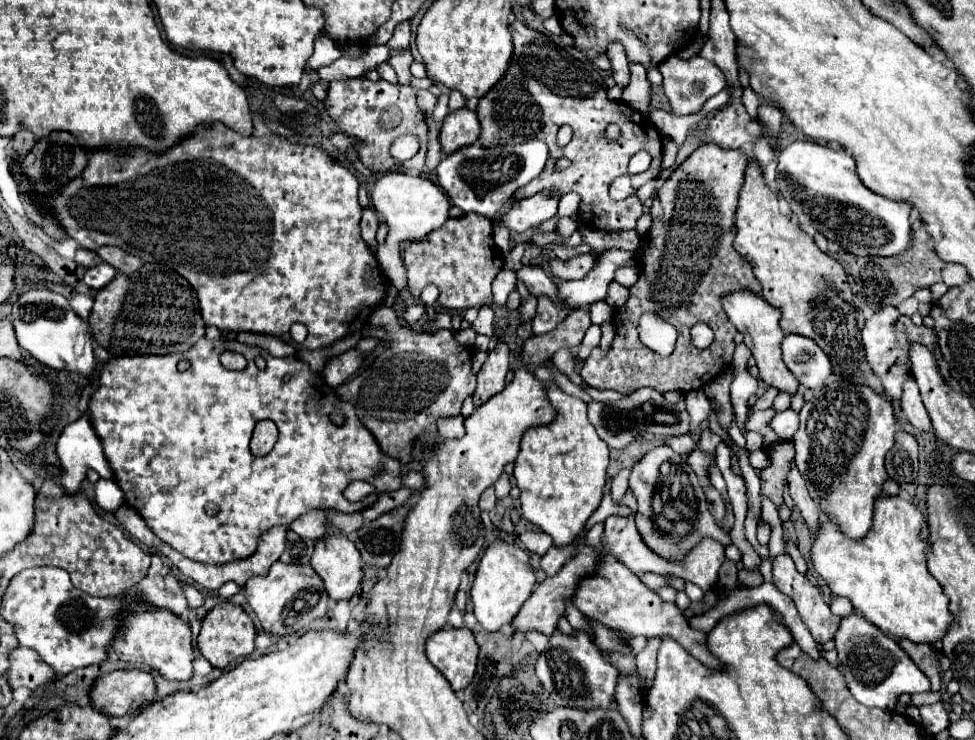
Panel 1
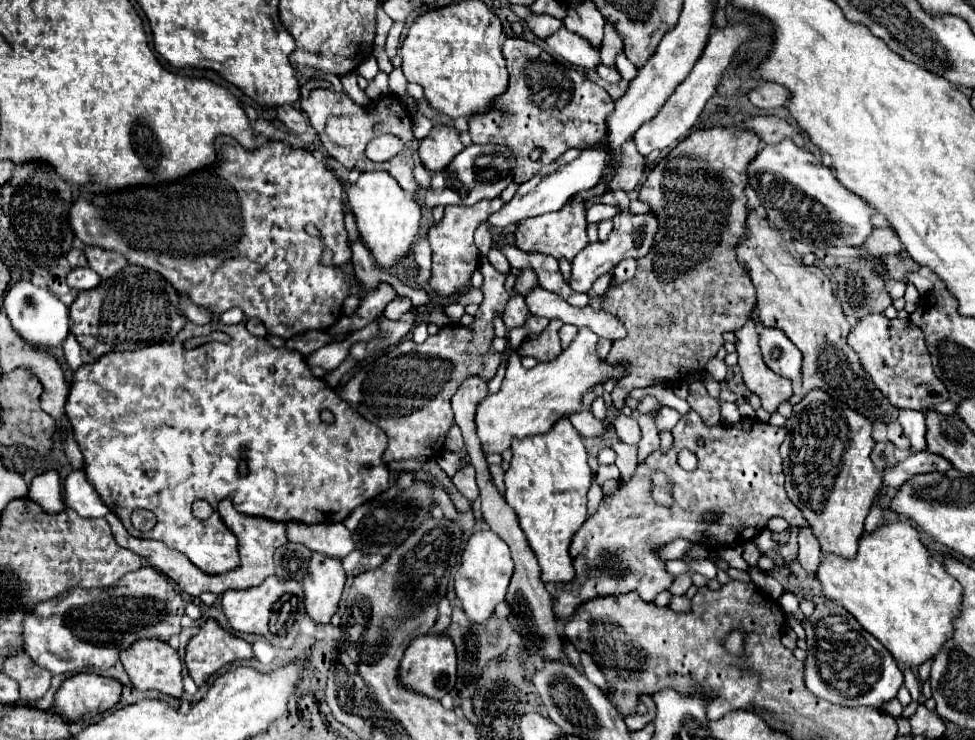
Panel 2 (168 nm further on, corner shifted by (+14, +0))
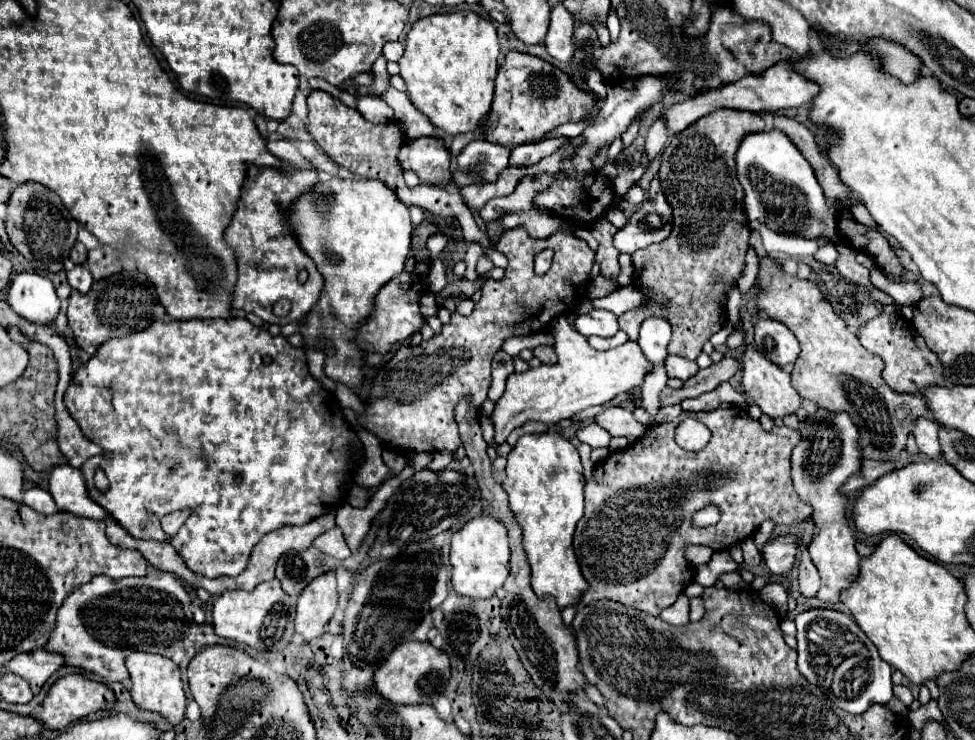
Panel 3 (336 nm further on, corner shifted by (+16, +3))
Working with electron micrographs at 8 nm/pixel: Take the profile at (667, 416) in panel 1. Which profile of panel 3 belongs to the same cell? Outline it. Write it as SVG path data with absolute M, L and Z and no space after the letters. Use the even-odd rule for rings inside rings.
M672 405L672 407L662 407L656 415L656 421L674 421L678 415L682 413L680 405Z

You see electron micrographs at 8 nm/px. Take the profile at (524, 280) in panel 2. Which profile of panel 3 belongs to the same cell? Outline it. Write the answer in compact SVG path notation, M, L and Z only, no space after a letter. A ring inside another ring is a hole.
M512 229L512 231L504 231L494 247L508 259L508 267L504 269L506 271L504 279L486 281L482 287L482 297L474 305L474 311L470 315L452 313L450 323L442 327L440 335L434 335L430 341L422 341L418 347L410 347L410 345L400 347L394 353L394 359L388 363L388 367L380 369L380 373L376 375L372 383L372 391L370 391L372 405L368 405L366 413L360 415L358 419L384 445L398 451L406 449L406 453L410 451L434 453L442 449L448 449L454 453L462 445L458 425L454 421L454 407L458 405L460 399L466 399L466 397L476 407L476 411L482 407L482 403L486 401L488 387L490 387L490 363L496 351L502 349L504 341L508 337L522 337L522 335L536 333L540 329L550 327L552 319L576 309L578 303L586 299L584 295L590 285L588 273L592 269L592 257L594 257L594 251L586 245L586 241L574 235L566 235L562 231L558 231L556 235L548 239L530 239L524 229ZM544 249L554 251L552 269L546 275L536 277L534 257L536 253Z

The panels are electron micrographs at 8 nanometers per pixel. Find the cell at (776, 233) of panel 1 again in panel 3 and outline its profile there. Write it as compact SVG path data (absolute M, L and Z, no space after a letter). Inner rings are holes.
M770 257L760 261L756 283L762 289L756 299L760 313L788 325L800 343L800 355L792 369L794 389L816 407L832 413L846 411L858 427L860 437L880 449L884 459L896 461L900 453L906 451L906 439L914 419L930 417L922 397L888 389L886 381L880 377L884 369L880 357L874 357L860 345L858 337L850 333L846 323L832 311L832 305L824 301L816 283L786 275Z

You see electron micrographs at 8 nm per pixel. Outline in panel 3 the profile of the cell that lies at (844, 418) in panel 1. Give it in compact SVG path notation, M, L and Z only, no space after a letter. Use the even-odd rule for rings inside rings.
M816 409L812 417L800 423L798 431L802 433L802 441L792 451L792 479L800 499L810 503L814 509L812 517L816 521L816 533L808 551L822 579L816 597L820 601L838 603L842 589L852 585L852 581L860 575L860 557L854 547L852 529L846 523L846 497L838 491L852 473L860 471L860 435L848 413L834 415L824 409Z

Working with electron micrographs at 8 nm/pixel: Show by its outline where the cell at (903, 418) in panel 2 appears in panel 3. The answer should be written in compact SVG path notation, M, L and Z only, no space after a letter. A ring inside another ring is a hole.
M916 419L914 423L914 437L920 447L920 453L924 453L930 459L936 459L942 455L940 443L938 443L938 425L930 419Z

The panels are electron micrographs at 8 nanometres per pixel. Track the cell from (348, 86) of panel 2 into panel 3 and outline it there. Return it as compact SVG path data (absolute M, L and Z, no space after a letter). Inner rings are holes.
M358 97L358 111L372 123L384 123L394 119L392 109L380 97Z

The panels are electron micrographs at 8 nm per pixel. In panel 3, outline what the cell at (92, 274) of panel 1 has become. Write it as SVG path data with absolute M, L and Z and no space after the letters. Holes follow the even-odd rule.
M76 265L74 269L68 271L68 283L72 289L80 291L80 293L88 293L92 287L92 275L88 271L86 265Z

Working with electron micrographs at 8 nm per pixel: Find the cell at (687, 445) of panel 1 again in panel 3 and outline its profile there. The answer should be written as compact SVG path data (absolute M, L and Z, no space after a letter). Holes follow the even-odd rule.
M610 407L610 409L602 411L602 413L596 417L596 421L598 421L598 425L604 427L610 435L614 435L614 437L624 435L624 437L628 437L630 443L636 441L638 437L642 437L644 431L646 431L646 427L640 425L640 423L634 419L632 411L624 411L624 409L620 409L620 407Z

